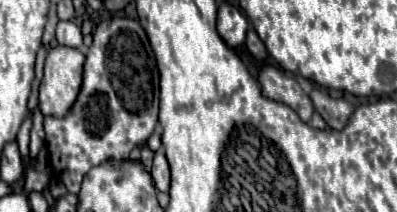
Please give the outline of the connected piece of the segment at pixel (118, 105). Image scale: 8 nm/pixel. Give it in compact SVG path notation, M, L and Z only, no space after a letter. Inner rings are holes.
M112 18L108 22L100 22L92 36L94 42L86 54L84 82L76 104L72 106L66 118L44 118L46 146L52 154L52 166L56 168L56 174L62 178L68 192L72 194L78 194L80 182L90 168L102 164L108 158L128 158L134 146L140 146L150 138L158 122L158 68L154 52L140 22L132 18Z

